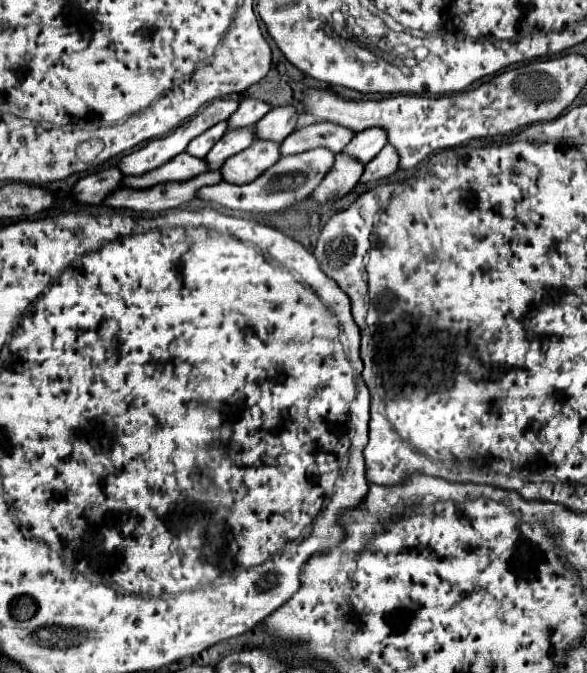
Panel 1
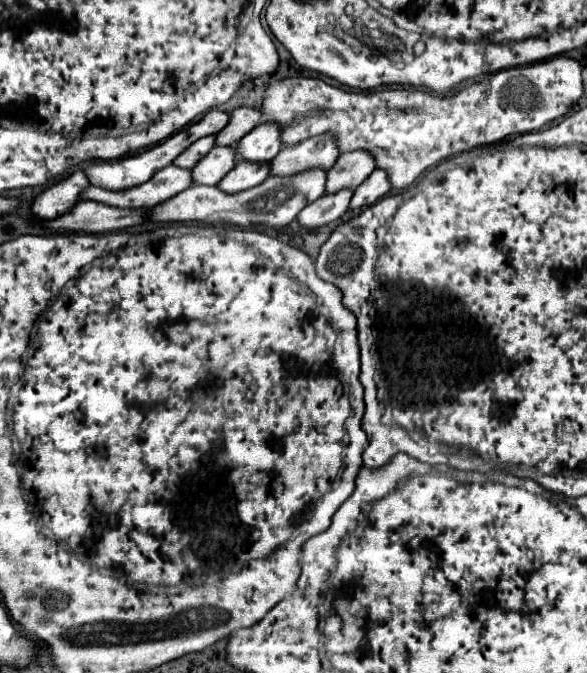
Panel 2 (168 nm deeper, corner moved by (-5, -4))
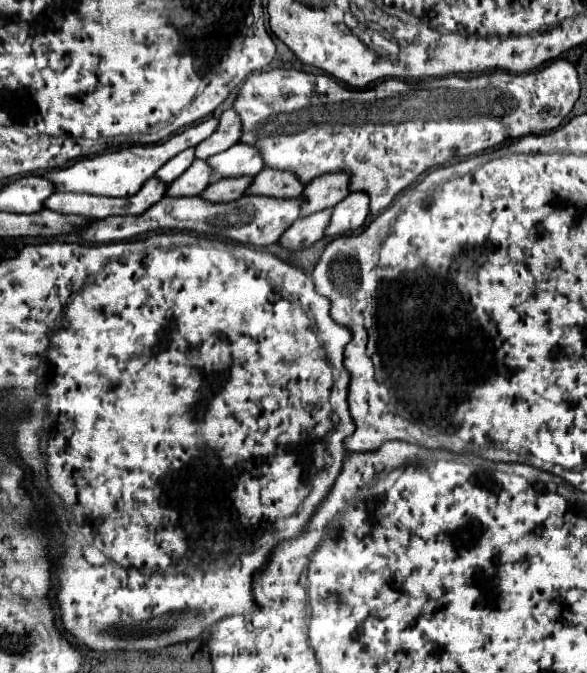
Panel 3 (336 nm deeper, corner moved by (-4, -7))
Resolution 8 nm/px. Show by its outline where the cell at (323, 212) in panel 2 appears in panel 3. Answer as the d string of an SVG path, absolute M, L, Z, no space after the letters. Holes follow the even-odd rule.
M326 209L326 211L318 211L316 215L296 219L290 225L290 229L280 237L280 243L284 247L290 247L290 249L314 245L318 239L324 237L330 215L332 215L332 209Z

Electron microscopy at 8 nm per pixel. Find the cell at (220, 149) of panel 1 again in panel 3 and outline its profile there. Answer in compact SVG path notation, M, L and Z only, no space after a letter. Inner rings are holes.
M196 159L182 177L172 181L166 195L174 195L174 197L200 195L210 185L210 177L212 177L212 169L208 167L208 163L202 159Z

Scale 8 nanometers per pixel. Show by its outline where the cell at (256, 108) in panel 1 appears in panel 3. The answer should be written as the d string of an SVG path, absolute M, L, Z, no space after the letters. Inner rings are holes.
M226 109L220 115L218 129L208 139L204 139L204 143L196 145L196 157L208 159L208 155L216 155L220 151L226 151L228 147L240 143L240 135L242 135L240 117L236 115L234 109Z

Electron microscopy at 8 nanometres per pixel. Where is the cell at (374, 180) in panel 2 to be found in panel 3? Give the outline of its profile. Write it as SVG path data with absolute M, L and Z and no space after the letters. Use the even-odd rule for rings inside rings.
M364 191L350 193L346 199L342 199L334 207L326 235L338 237L338 235L346 235L346 233L360 229L368 217L368 213L370 213L368 195L364 195Z

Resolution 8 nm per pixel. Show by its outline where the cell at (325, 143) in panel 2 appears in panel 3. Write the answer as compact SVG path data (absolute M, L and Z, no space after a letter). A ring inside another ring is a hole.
M264 167L260 175L254 177L246 193L252 195L272 195L272 197L298 197L304 191L304 183L296 179L290 171L276 171L274 167Z

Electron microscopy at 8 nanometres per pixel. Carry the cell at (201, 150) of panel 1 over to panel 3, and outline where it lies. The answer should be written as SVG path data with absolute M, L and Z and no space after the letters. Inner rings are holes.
M188 149L188 151L182 151L180 155L176 155L174 159L170 159L156 175L162 179L162 181L166 181L166 183L172 183L174 179L178 179L190 165L192 165L192 161L194 161L196 157L194 157L194 149Z

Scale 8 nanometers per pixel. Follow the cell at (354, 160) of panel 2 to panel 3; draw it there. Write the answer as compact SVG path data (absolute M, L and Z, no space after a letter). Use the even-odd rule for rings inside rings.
M336 171L332 175L320 175L312 179L312 183L304 189L304 205L302 215L310 215L322 211L326 207L334 207L348 195L348 171Z

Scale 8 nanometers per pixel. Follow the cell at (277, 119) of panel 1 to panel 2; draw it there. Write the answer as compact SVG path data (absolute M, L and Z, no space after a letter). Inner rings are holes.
M275 124L255 126L235 146L237 158L247 162L271 162L279 150L281 150L281 140Z

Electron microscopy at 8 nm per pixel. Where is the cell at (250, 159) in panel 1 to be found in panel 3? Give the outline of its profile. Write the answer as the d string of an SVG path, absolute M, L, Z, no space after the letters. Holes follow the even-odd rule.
M218 179L204 189L202 197L212 203L228 203L240 199L250 185L252 179Z

